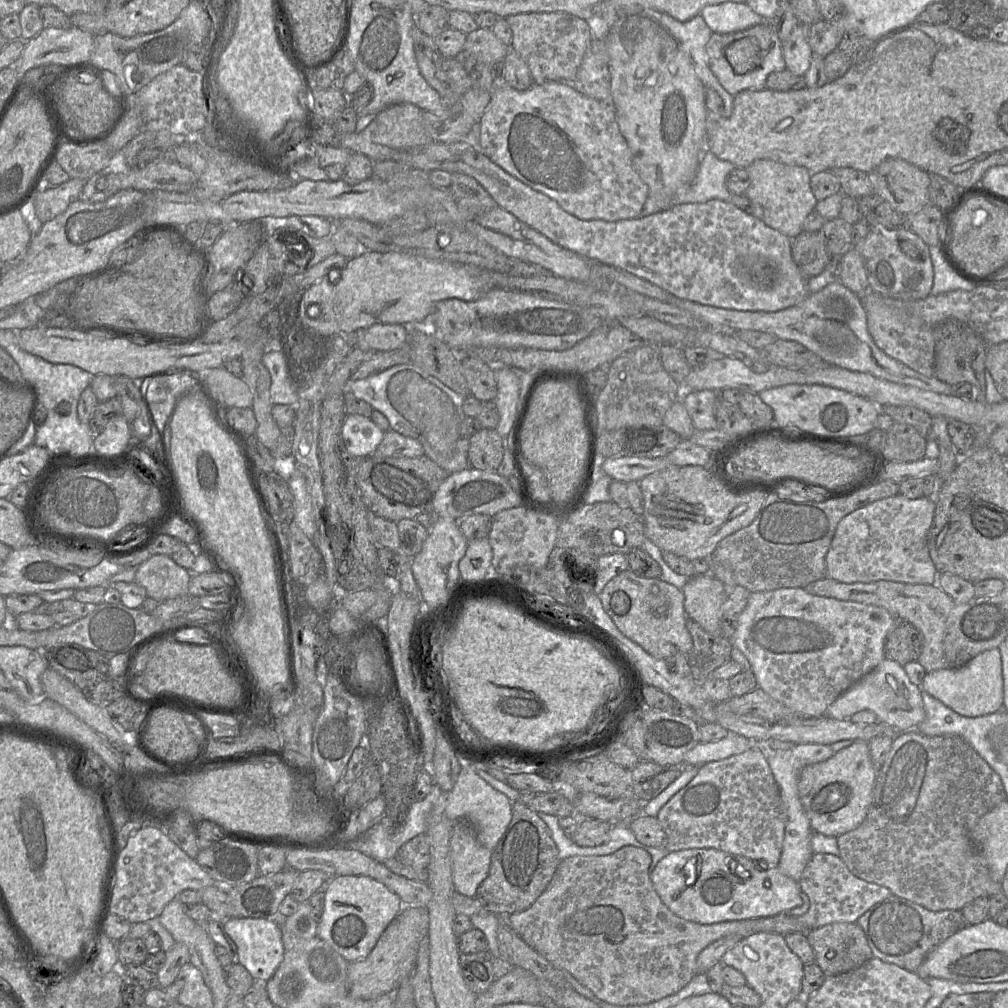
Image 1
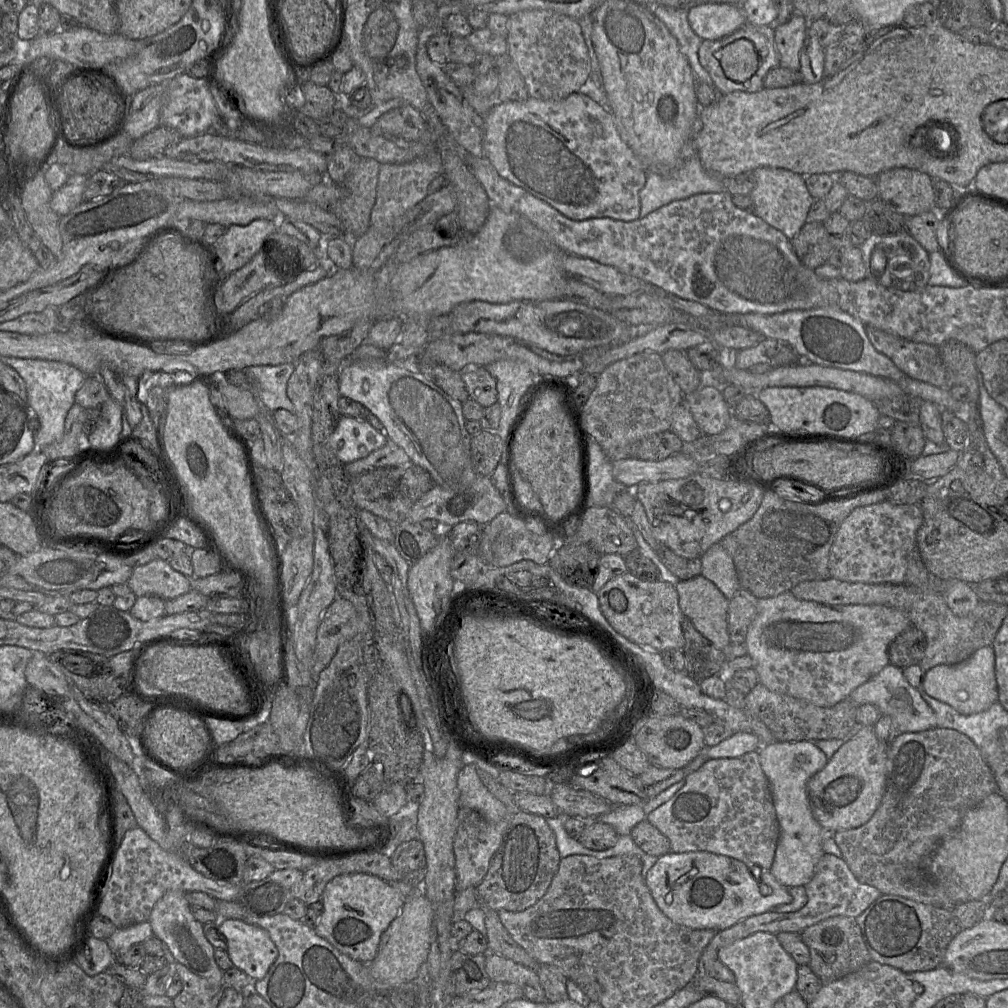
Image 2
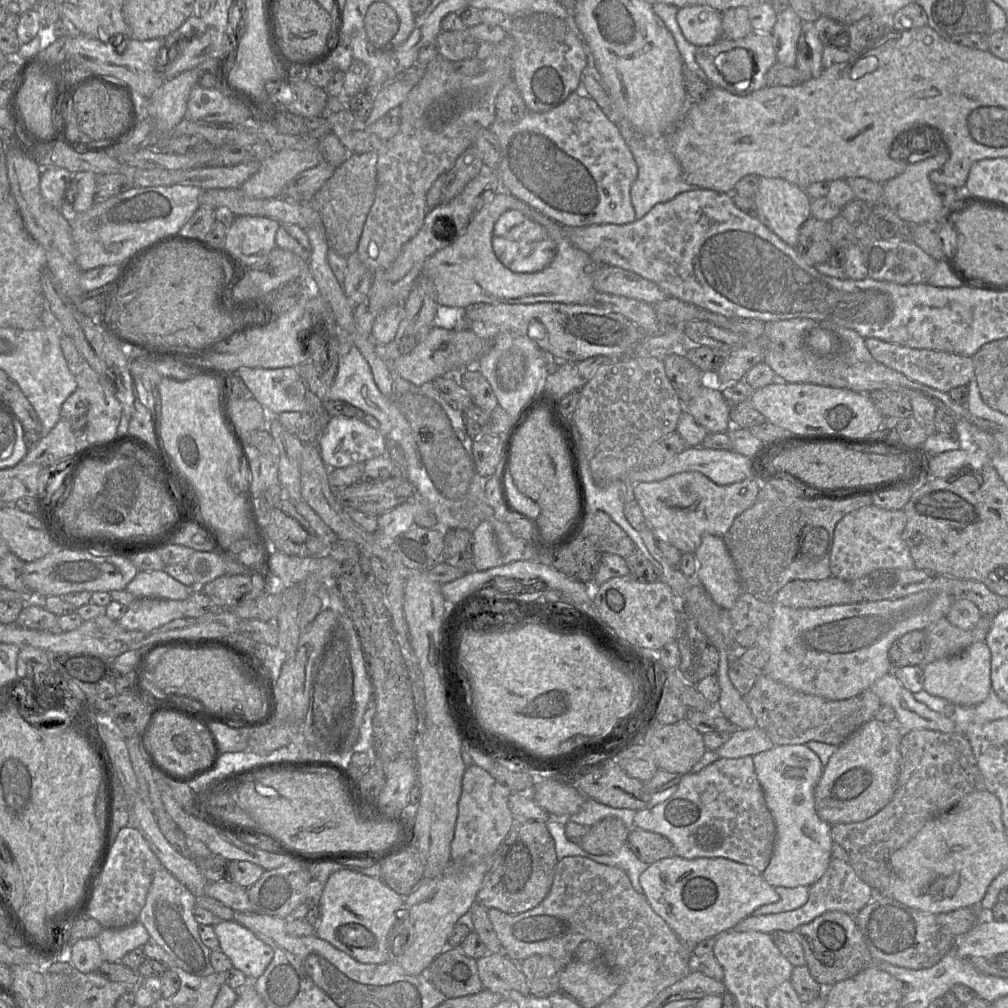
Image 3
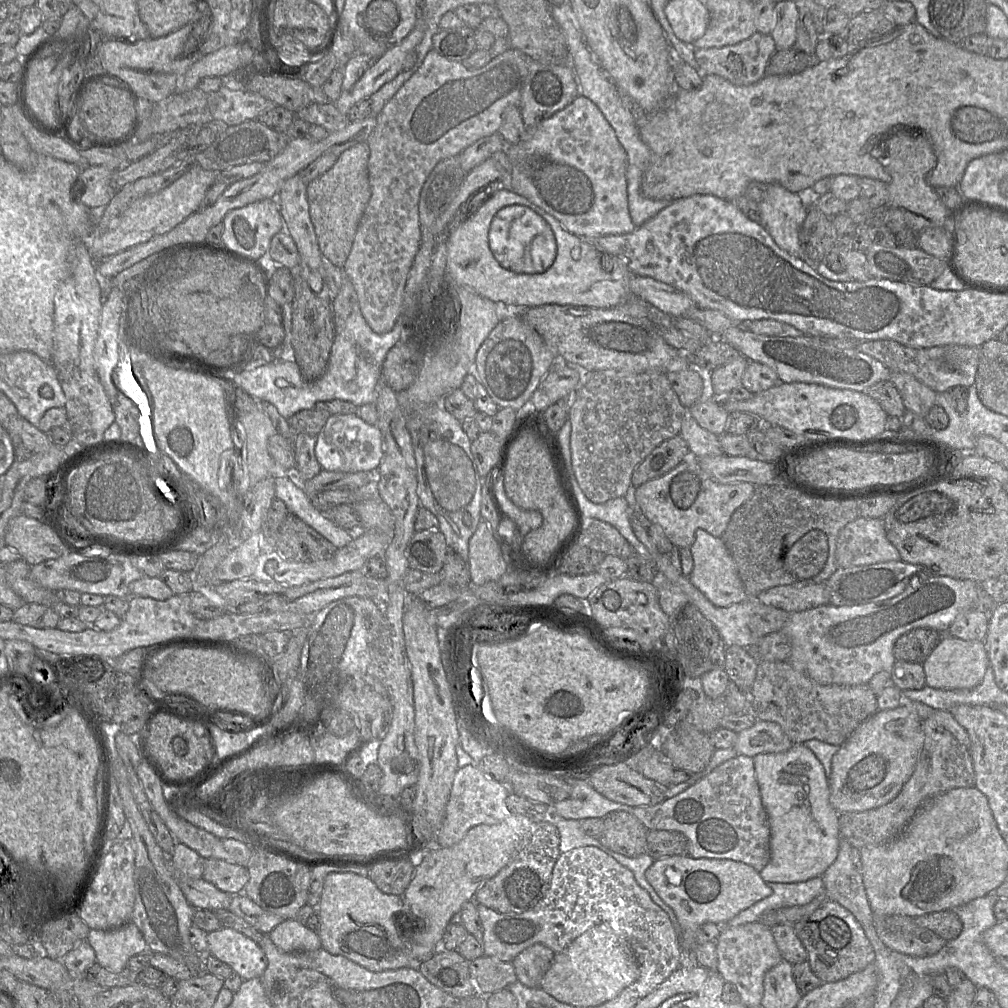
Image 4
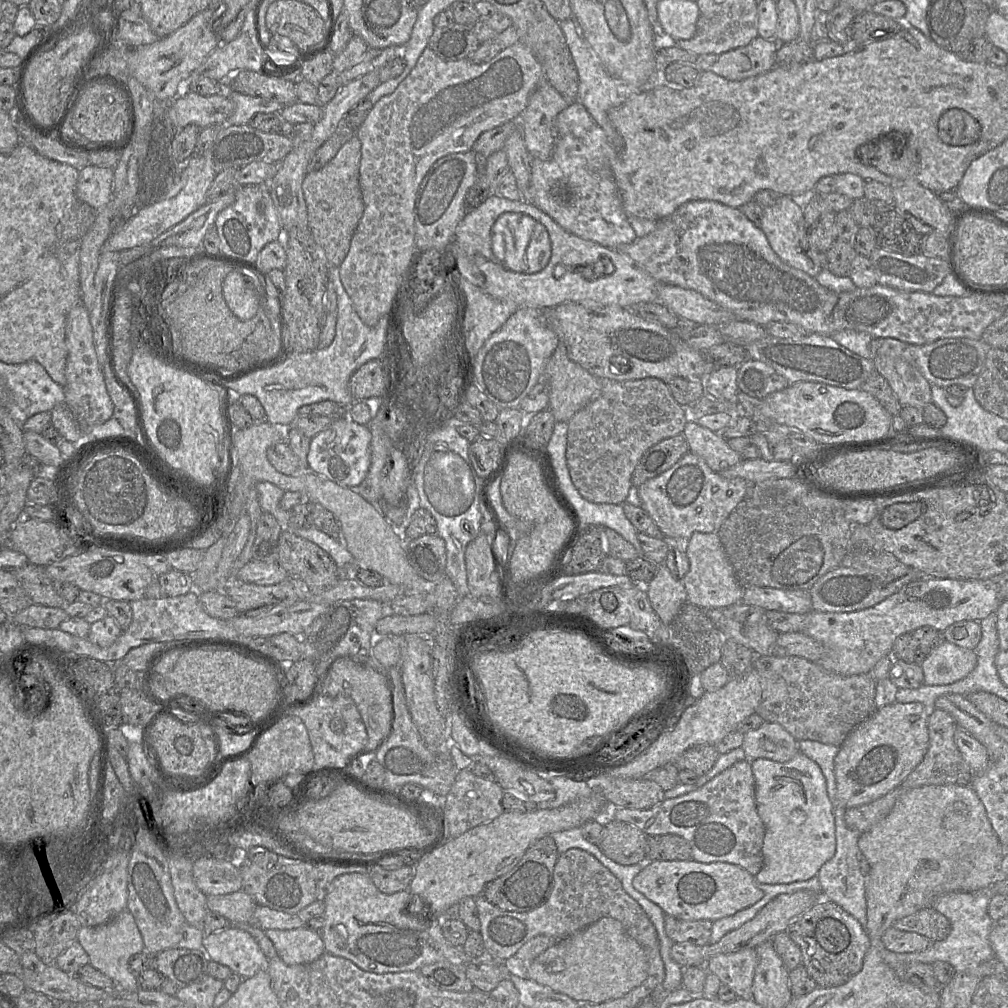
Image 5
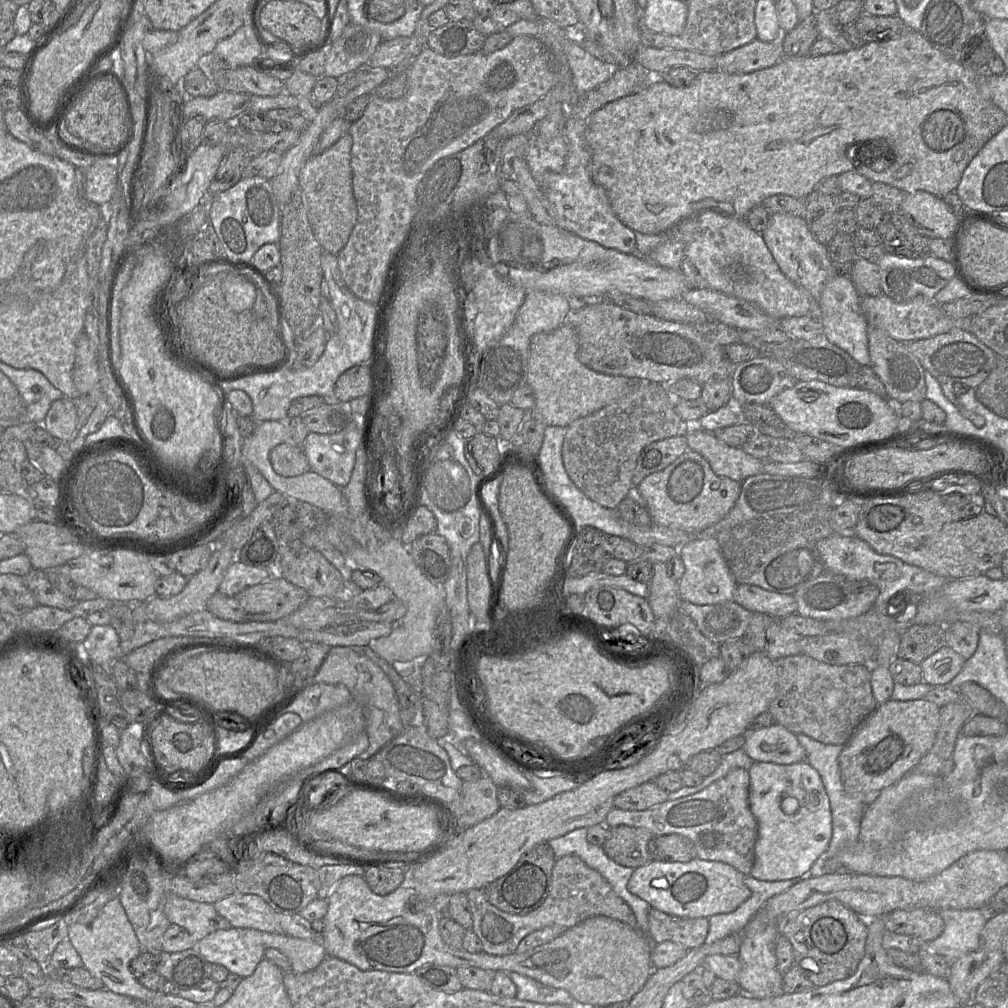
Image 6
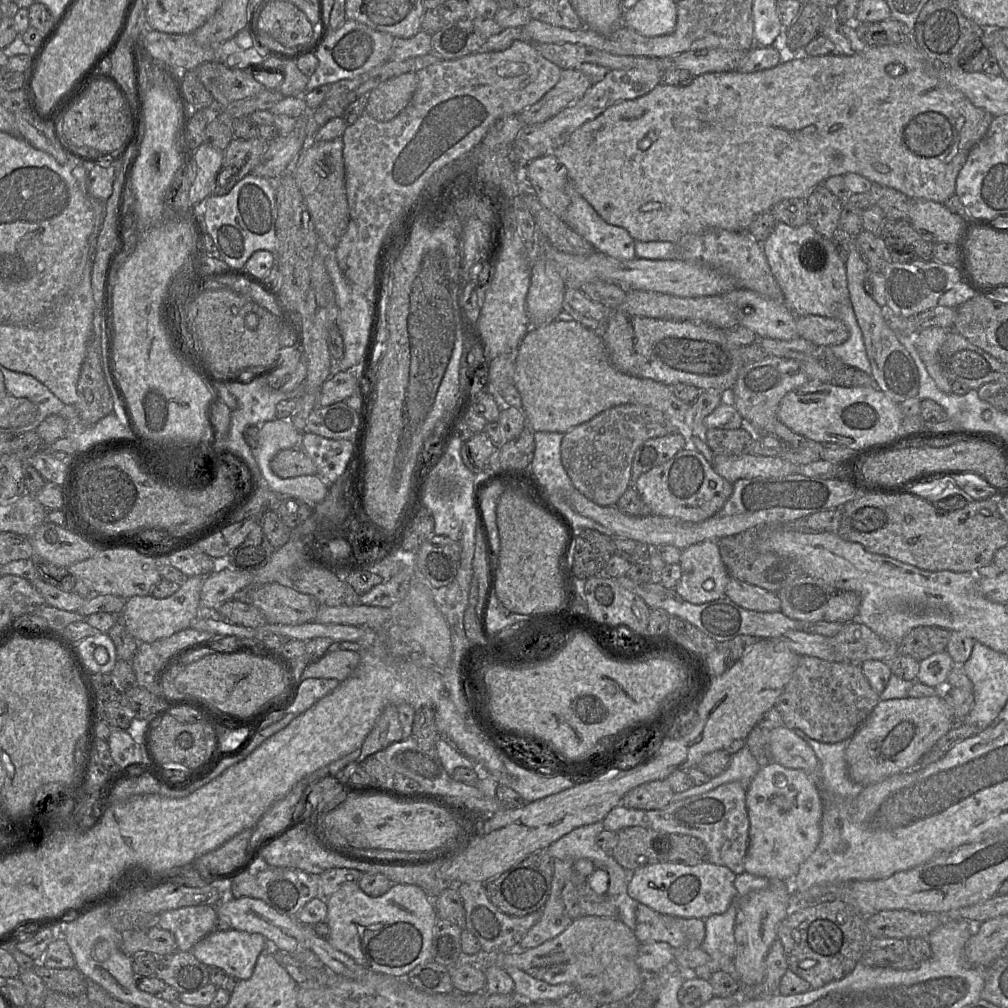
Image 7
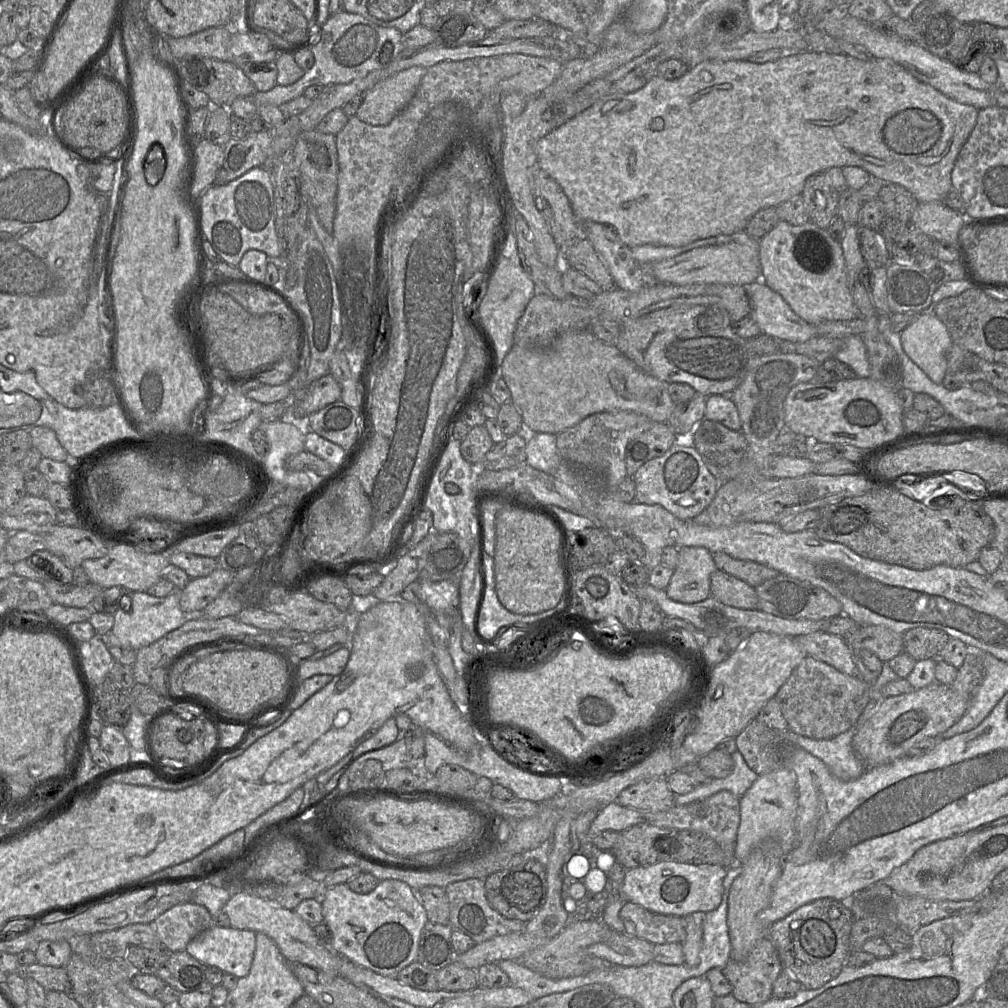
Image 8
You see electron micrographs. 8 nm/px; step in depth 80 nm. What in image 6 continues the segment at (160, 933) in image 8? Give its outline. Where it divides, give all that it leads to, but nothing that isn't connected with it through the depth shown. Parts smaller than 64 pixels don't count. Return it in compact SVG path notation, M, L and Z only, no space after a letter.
M168 894L164 913L171 924L186 929L196 943L211 933L211 922L218 915L214 904L196 902Z

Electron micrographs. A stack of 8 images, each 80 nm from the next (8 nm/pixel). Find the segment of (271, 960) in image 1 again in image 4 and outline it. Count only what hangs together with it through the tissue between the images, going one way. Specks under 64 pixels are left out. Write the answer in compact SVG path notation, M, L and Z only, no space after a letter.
M227 927L209 932L208 953L228 964L245 980L260 978L267 968L262 948L245 934Z

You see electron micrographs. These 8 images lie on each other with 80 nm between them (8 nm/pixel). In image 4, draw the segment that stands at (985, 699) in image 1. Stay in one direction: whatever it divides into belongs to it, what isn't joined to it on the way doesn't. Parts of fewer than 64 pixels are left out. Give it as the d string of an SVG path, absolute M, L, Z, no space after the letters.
M943 635L940 643L922 664L925 673L925 686L944 689L972 689L984 678L990 660L983 641L967 641Z

